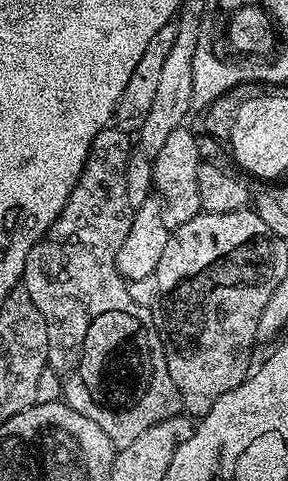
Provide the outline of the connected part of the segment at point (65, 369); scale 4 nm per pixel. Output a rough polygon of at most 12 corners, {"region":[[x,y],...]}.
{"region":[[97,132],[21,279],[62,401],[123,450],[180,417],[115,257],[133,153]]}

